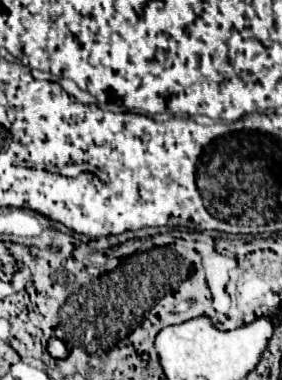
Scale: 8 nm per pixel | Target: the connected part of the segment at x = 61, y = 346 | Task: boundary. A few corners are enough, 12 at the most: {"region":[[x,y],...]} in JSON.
{"region":[[57,337],[49,339],[47,351],[53,359],[69,357],[67,345]]}

